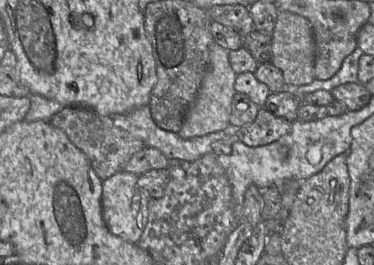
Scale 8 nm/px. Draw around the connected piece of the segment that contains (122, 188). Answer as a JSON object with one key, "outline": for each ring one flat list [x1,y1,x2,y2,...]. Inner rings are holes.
{"outline":[[120,170,102,181,102,216,107,229,113,235,136,244,148,221,148,205,151,200,137,184,138,176]]}

